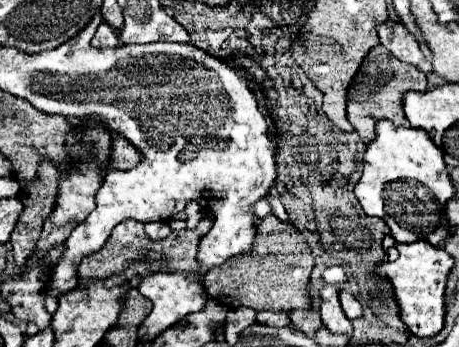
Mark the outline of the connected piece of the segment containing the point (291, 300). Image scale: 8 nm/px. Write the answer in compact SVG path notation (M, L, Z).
M267 215L257 223L255 243L249 253L235 255L219 267L211 267L205 275L205 289L211 299L223 301L225 307L253 307L255 311L291 311L309 307L309 275L313 269L313 253L303 233L275 215Z

